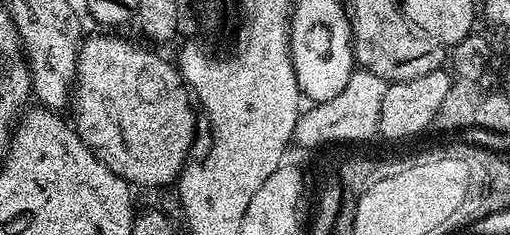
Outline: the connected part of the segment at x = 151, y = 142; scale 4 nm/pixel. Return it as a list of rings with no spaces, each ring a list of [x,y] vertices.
[[[86,36],[77,56],[77,78],[73,80],[70,106],[73,126],[81,141],[109,170],[131,185],[172,186],[190,160],[189,148],[197,133],[197,121],[199,125],[195,102],[176,64],[164,61],[141,45],[132,45],[121,37]]]

